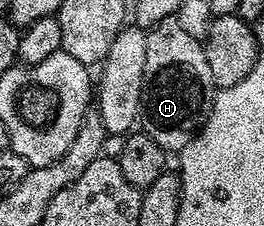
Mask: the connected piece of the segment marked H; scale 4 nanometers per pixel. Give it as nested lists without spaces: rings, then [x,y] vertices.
[[[178,18],[161,21],[147,31],[145,77],[141,89],[141,130],[168,153],[178,153],[195,140],[206,123],[217,88],[200,40],[181,29]]]

